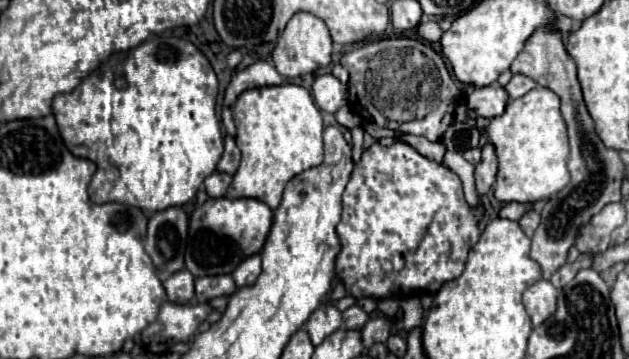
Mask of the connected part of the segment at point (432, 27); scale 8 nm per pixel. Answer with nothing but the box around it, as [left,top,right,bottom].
[418,22,442,42]

